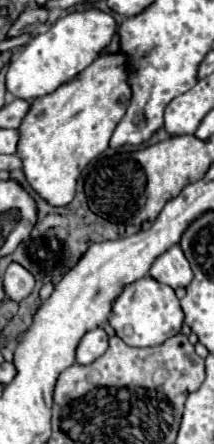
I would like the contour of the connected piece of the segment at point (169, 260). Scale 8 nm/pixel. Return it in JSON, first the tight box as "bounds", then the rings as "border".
{"bounds":[149,245,193,289],"border":[[[173,245],[169,251],[165,251],[151,267],[149,275],[157,279],[159,283],[165,283],[173,289],[187,287],[193,281],[193,271],[189,267],[189,261],[183,255],[183,249],[179,245]]]}

